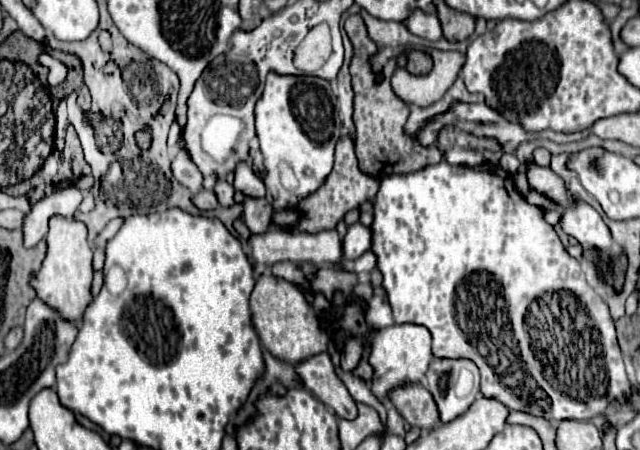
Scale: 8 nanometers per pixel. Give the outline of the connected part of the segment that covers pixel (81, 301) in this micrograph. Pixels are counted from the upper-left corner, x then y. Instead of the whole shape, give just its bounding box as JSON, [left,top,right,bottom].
[31,217,93,321]

